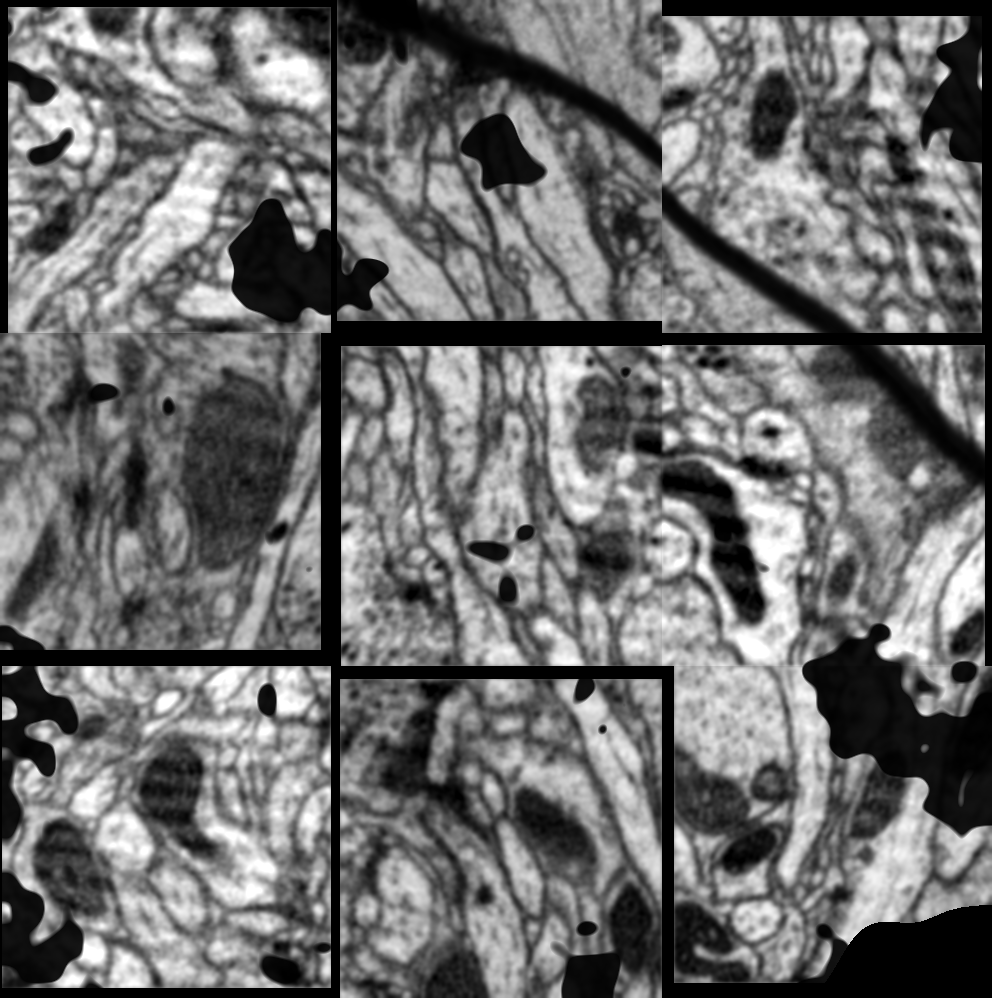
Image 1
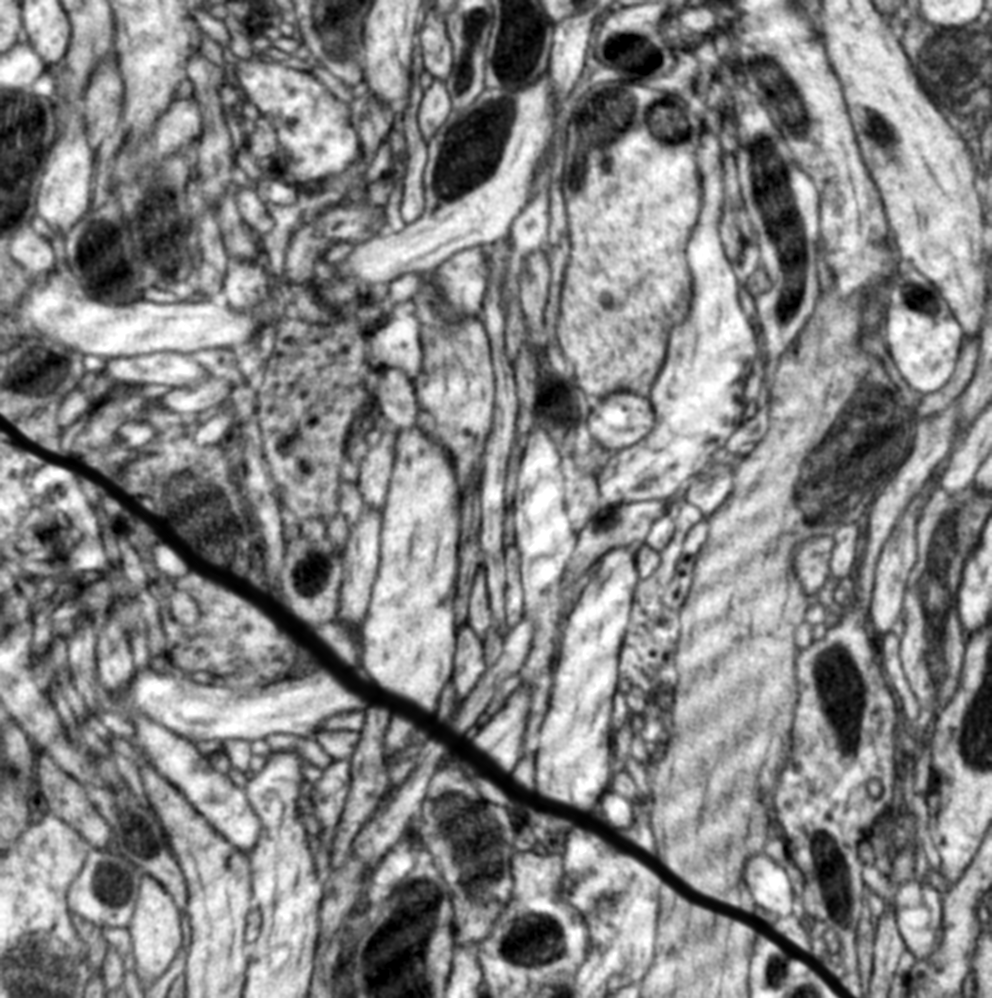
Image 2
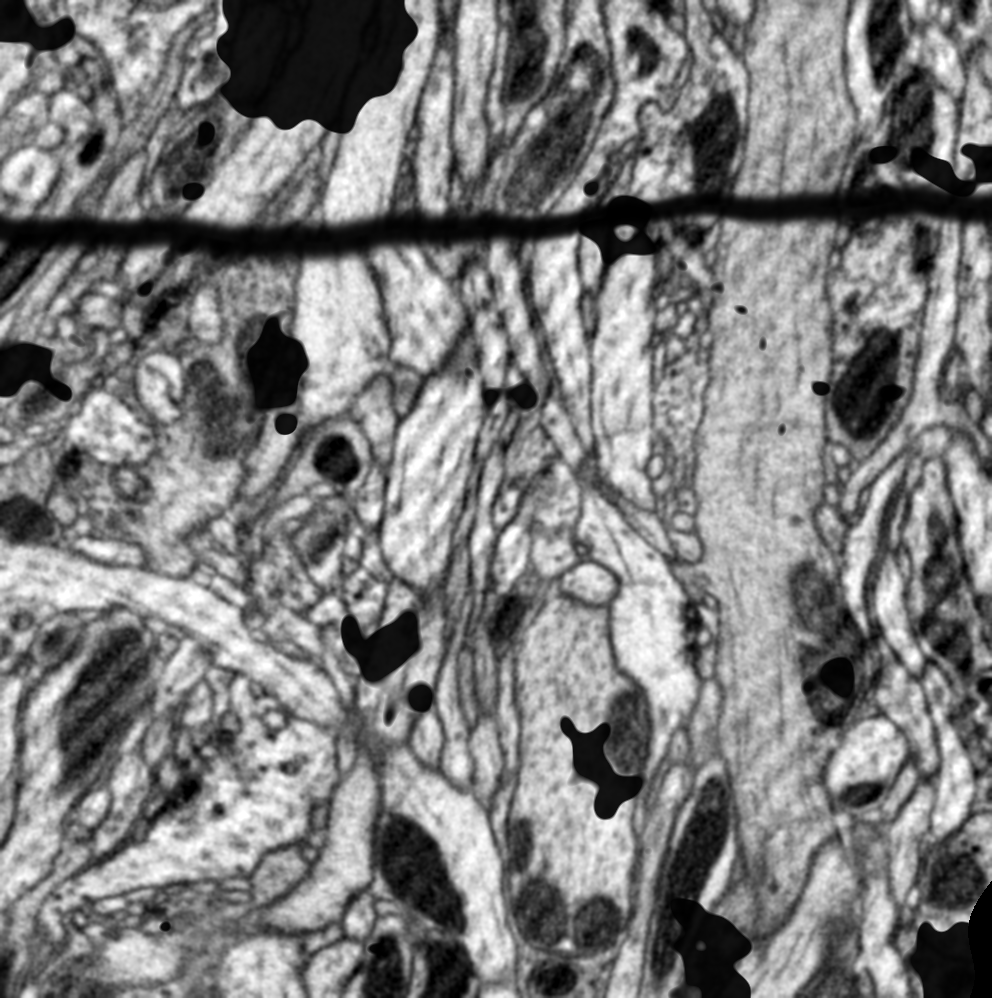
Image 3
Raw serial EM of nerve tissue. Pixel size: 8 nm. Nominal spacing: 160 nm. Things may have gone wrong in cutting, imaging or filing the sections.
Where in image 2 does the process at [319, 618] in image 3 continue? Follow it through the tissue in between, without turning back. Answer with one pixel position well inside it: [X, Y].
[395, 343]

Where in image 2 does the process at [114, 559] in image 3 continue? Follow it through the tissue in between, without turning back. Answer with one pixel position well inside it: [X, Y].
[165, 368]

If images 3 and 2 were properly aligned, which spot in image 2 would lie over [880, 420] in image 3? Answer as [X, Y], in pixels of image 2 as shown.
[859, 670]

